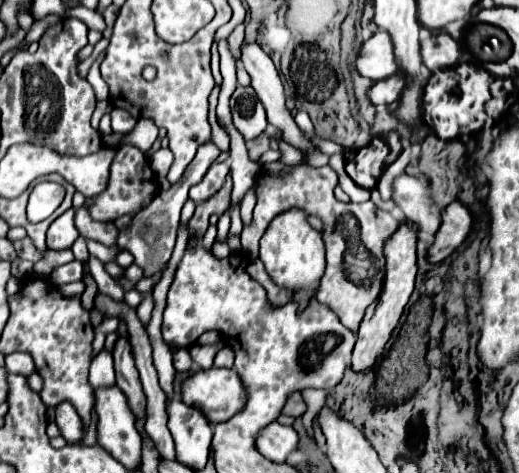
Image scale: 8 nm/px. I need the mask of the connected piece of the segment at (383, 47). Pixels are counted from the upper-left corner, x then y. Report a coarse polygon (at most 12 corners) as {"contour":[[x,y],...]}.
{"contour":[[389,32],[365,40],[355,66],[373,82],[399,72]]}

